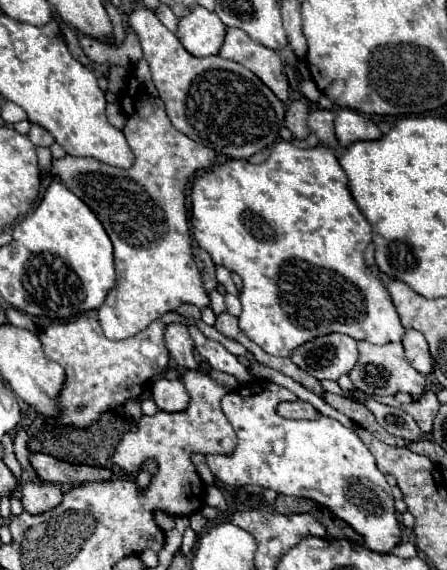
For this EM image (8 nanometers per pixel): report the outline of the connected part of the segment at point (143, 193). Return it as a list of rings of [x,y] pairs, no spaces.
[[[139,60],[135,66],[131,80],[121,94],[121,108],[125,110],[127,124],[123,128],[123,134],[135,154],[135,162],[131,168],[115,168],[109,164],[103,164],[95,158],[75,158],[65,156],[61,160],[53,160],[51,174],[57,176],[71,192],[75,192],[101,220],[105,232],[109,234],[113,248],[115,248],[115,270],[117,270],[117,282],[113,290],[107,294],[103,306],[99,312],[99,322],[109,340],[123,340],[129,336],[135,336],[137,332],[145,330],[153,320],[161,318],[163,314],[177,310],[183,302],[195,304],[197,308],[209,306],[209,296],[203,290],[199,270],[193,260],[193,246],[191,246],[191,232],[187,222],[187,210],[185,210],[185,184],[199,168],[207,168],[215,162],[215,152],[203,144],[197,144],[189,136],[177,132],[173,128],[165,104],[151,80],[151,72],[145,60]]]

